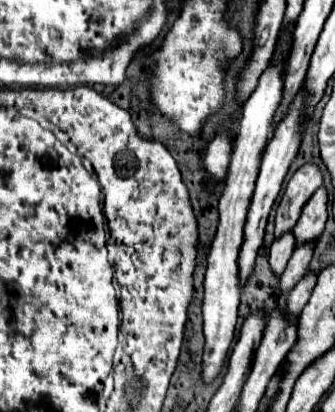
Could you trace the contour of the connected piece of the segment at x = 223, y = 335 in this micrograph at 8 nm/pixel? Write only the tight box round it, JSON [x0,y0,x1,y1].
[203,25,295,383]

